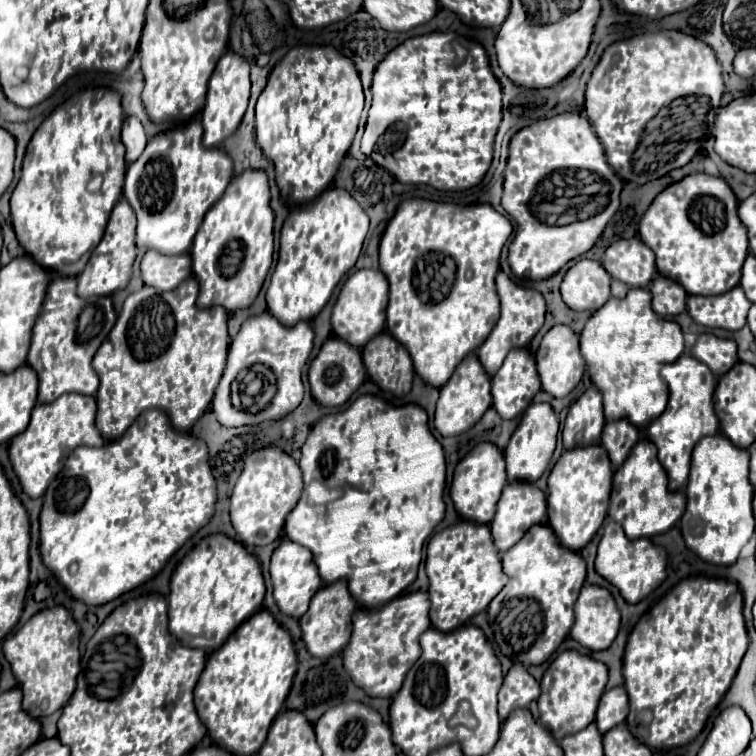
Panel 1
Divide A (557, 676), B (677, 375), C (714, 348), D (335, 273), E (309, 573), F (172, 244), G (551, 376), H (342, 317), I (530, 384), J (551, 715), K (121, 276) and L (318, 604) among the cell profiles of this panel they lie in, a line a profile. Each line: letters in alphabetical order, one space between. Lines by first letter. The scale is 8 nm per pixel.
A J
B
C
D
E
F
G
H
I
K
L

